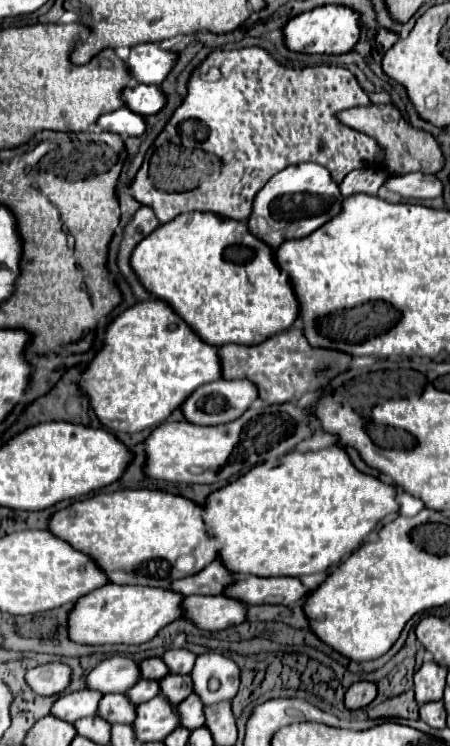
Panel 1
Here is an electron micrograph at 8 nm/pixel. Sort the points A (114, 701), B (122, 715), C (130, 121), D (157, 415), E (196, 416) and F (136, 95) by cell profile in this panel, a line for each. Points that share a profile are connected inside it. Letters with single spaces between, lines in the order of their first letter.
A B
C
D
E
F

